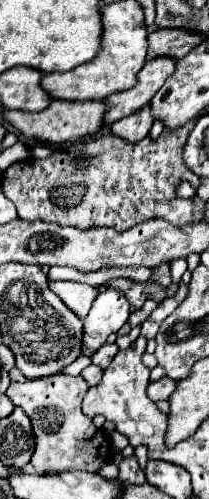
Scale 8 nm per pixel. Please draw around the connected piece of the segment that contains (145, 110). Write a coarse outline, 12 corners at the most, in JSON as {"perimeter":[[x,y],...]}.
{"perimeter":[[150,105],[112,123],[112,133],[134,143],[150,133]]}

